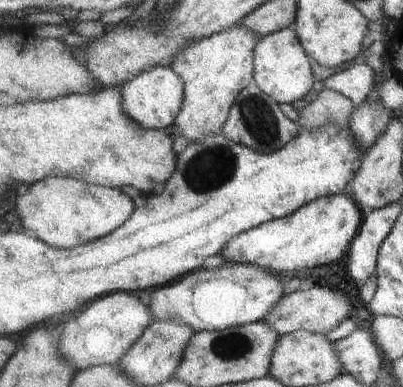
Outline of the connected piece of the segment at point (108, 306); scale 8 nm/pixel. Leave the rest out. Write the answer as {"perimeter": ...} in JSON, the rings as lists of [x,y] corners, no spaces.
{"perimeter":[[[132,292],[111,293],[92,301],[83,308],[81,314],[64,326],[61,334],[61,352],[80,371],[91,366],[117,364],[127,354],[129,348],[140,340],[145,330],[153,322],[144,294]]]}

